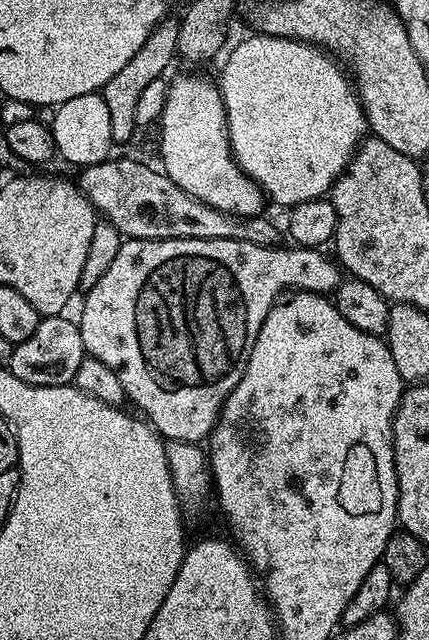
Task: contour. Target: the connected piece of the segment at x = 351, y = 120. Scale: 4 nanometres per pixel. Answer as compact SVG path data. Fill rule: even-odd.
M250 33L247 39L242 39L230 51L226 64L222 67L222 79L220 78L220 90L222 100L226 106L226 128L230 138L230 152L234 154L235 161L243 173L250 176L259 187L262 188L265 198L274 203L279 203L283 209L289 209L300 205L304 201L321 199L329 196L330 188L334 182L349 168L350 158L358 149L358 144L367 138L368 126L366 115L362 111L362 102L358 100L358 92L352 82L351 76L344 70L343 64L329 51L312 43L301 43L298 39L285 39L284 37L272 37Z

